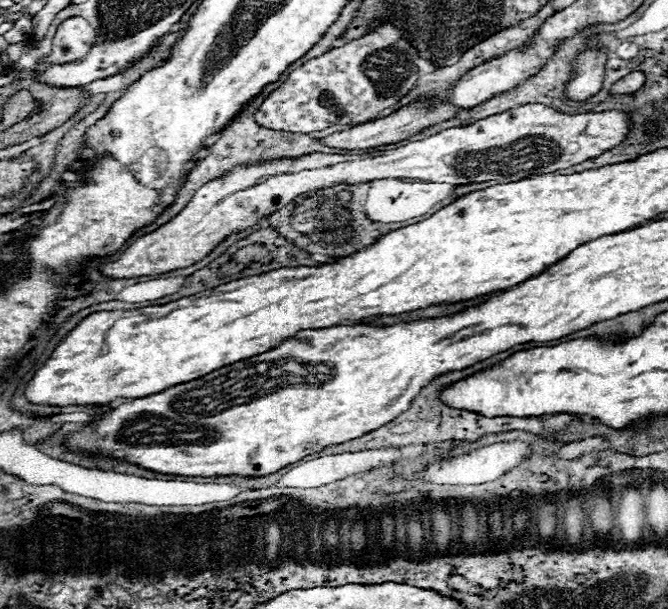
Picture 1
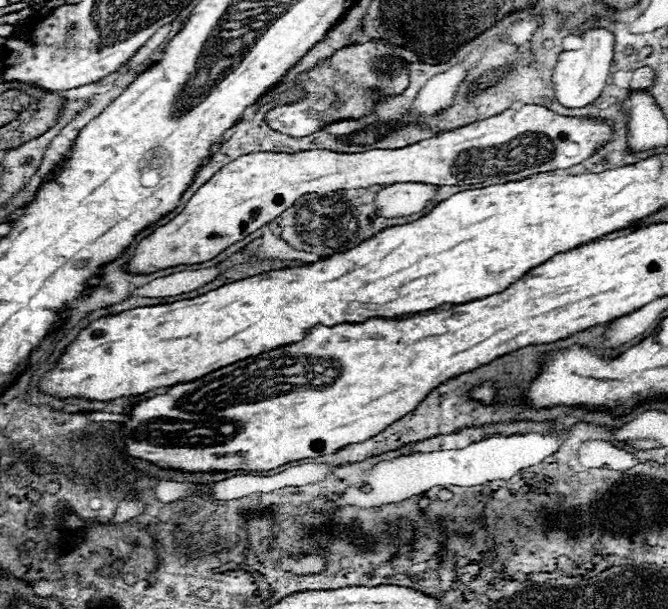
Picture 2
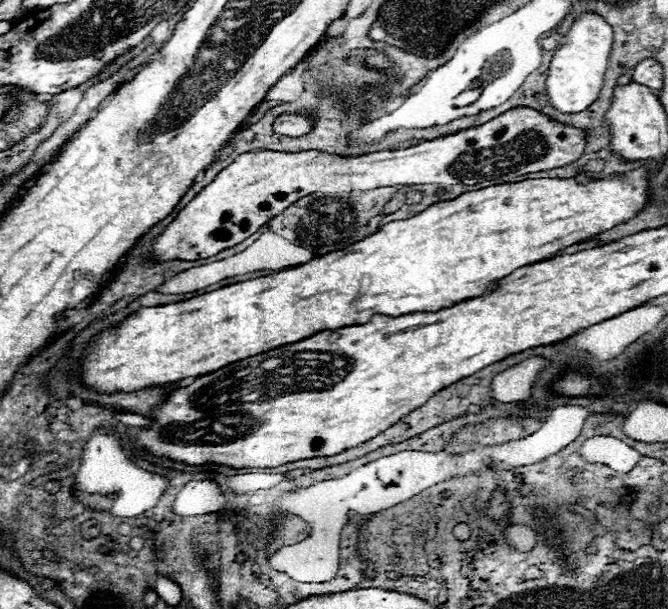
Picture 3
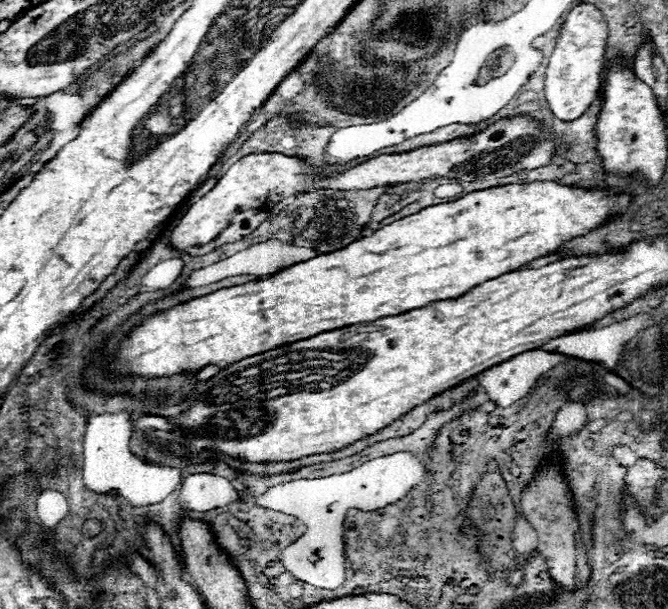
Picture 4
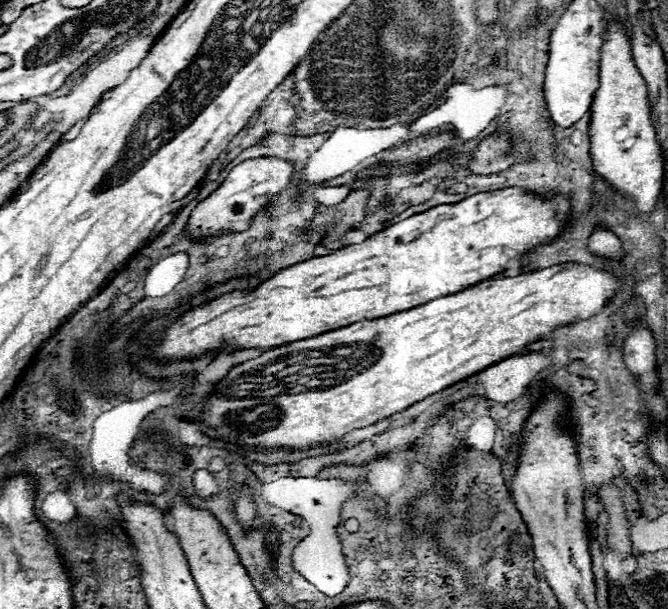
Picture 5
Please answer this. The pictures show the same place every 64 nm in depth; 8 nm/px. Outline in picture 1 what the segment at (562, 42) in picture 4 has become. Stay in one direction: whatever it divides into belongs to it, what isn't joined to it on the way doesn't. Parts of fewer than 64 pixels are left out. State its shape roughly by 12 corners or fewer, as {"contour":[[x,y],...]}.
{"contour":[[586,52],[568,84],[570,100],[600,92],[606,54]]}

